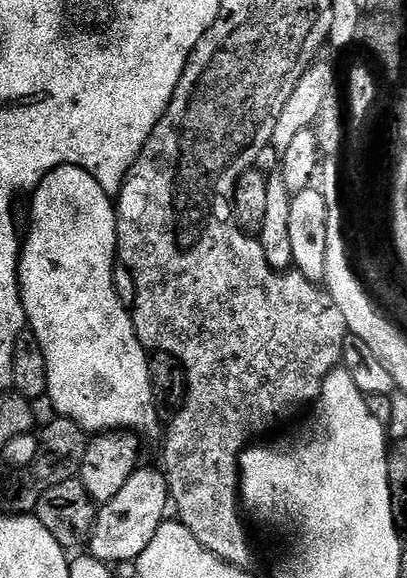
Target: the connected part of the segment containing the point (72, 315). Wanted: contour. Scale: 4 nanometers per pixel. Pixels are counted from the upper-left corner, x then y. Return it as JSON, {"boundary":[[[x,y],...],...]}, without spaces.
{"boundary":[[[56,167],[48,174],[39,187],[35,188],[32,199],[32,228],[28,231],[20,253],[20,296],[24,302],[24,317],[27,326],[36,334],[38,345],[46,357],[46,373],[48,374],[47,398],[52,399],[52,407],[57,416],[74,421],[86,433],[103,433],[106,431],[131,431],[147,437],[156,431],[158,412],[156,403],[152,400],[152,382],[150,381],[149,352],[140,343],[138,333],[134,329],[132,312],[124,307],[115,292],[115,277],[113,271],[118,267],[116,254],[116,204],[113,196],[106,194],[102,185],[94,181],[94,177],[81,167]]]}

